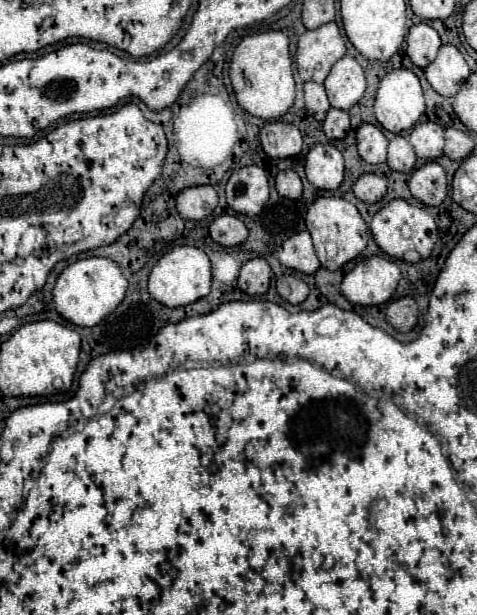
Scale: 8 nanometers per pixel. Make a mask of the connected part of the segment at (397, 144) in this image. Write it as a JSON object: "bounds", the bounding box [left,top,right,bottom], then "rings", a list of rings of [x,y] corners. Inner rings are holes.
{"bounds":[388,135,416,173],"rings":[[[396,135],[390,145],[388,145],[388,161],[390,169],[394,171],[402,171],[402,173],[410,173],[414,169],[416,163],[416,153],[412,149],[412,145],[408,143],[406,137]]]}

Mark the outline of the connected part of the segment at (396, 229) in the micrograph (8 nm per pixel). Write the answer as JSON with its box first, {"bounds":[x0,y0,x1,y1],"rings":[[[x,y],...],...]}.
{"bounds":[370,199,438,263],"rings":[[[394,199],[386,207],[382,207],[370,221],[370,231],[374,241],[380,245],[380,249],[394,257],[394,259],[404,259],[410,263],[428,259],[432,253],[432,247],[438,239],[438,227],[432,219],[432,215],[424,207],[410,205],[404,199]]]}

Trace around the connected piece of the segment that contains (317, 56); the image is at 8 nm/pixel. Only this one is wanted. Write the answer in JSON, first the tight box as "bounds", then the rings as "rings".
{"bounds":[296,21,346,83],"rings":[[[334,21],[318,29],[306,31],[298,39],[298,49],[296,49],[296,67],[302,81],[324,83],[332,65],[344,53],[346,45]]]}

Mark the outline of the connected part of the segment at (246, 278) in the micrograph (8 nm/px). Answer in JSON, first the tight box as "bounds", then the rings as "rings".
{"bounds":[238,257,270,295],"rings":[[[260,257],[246,261],[240,269],[238,287],[248,295],[264,295],[270,287],[270,265]]]}

